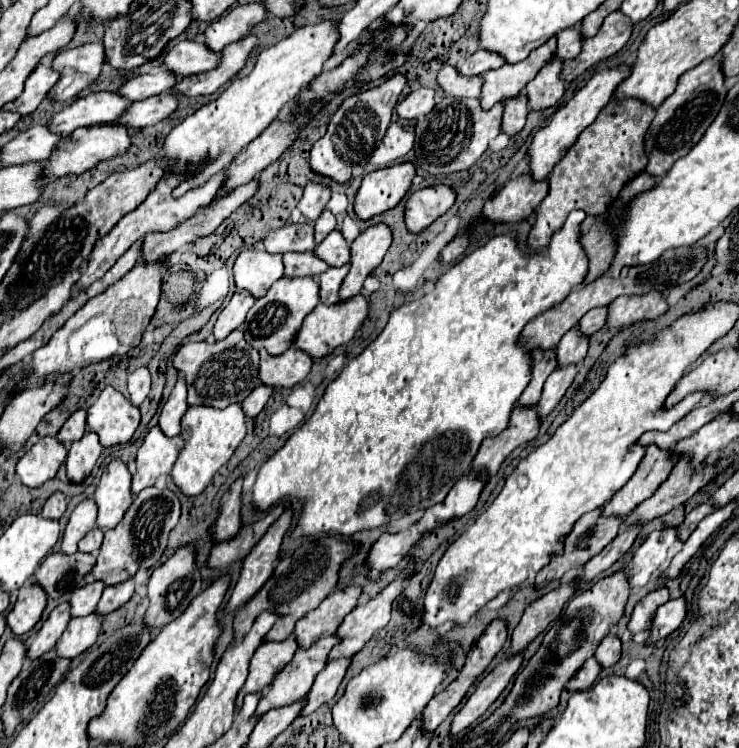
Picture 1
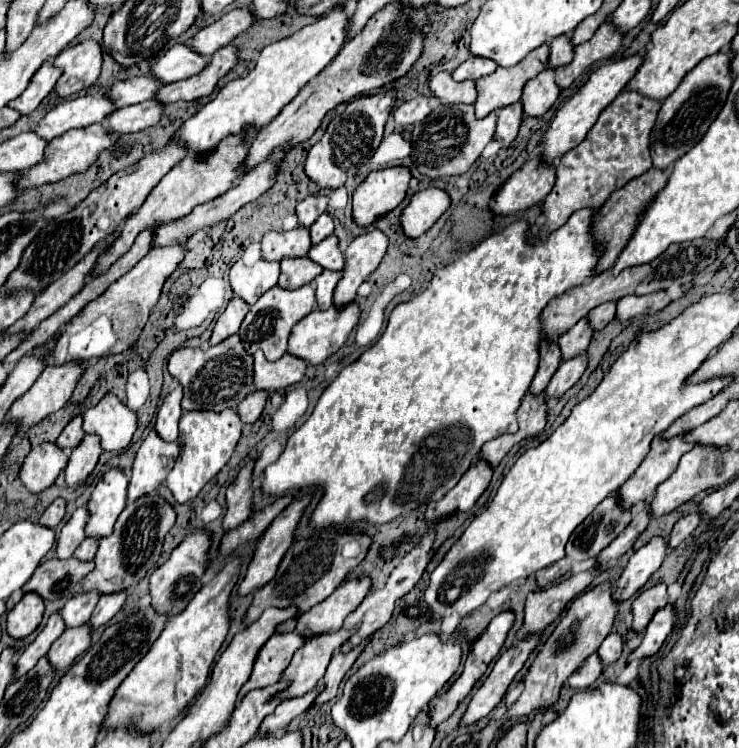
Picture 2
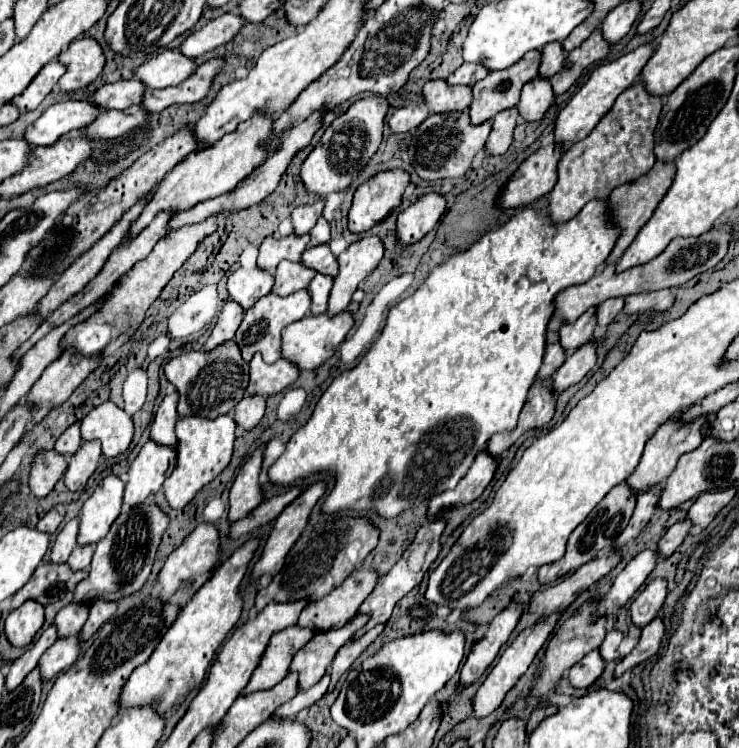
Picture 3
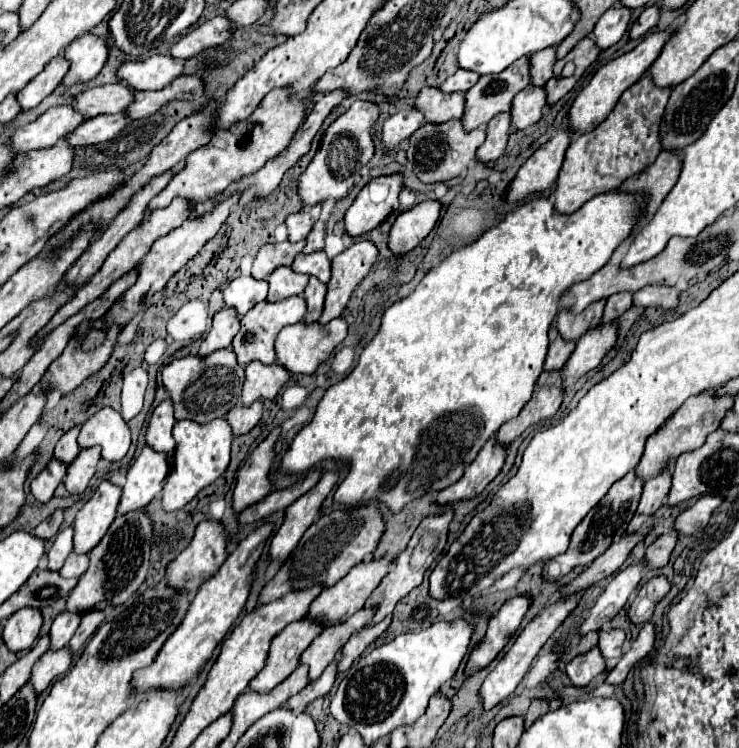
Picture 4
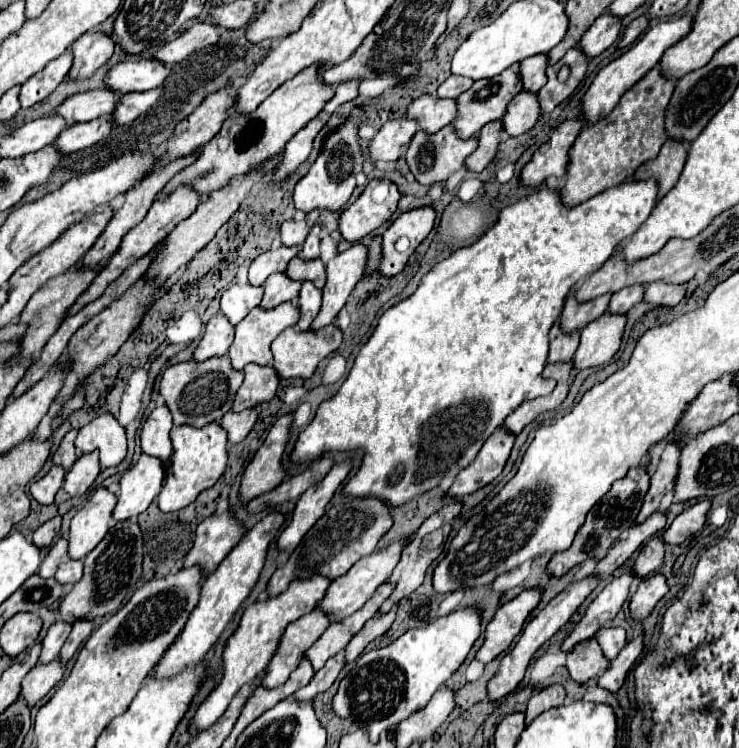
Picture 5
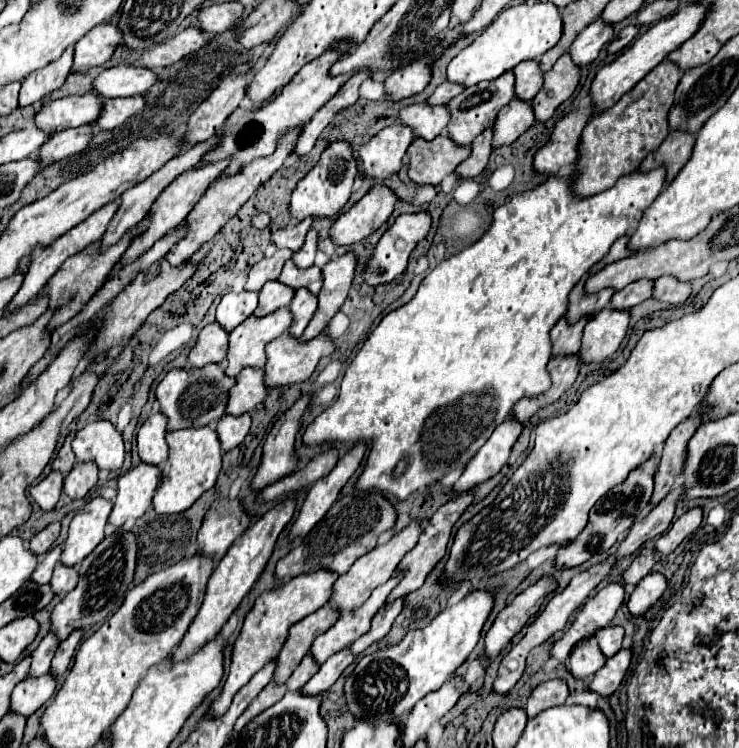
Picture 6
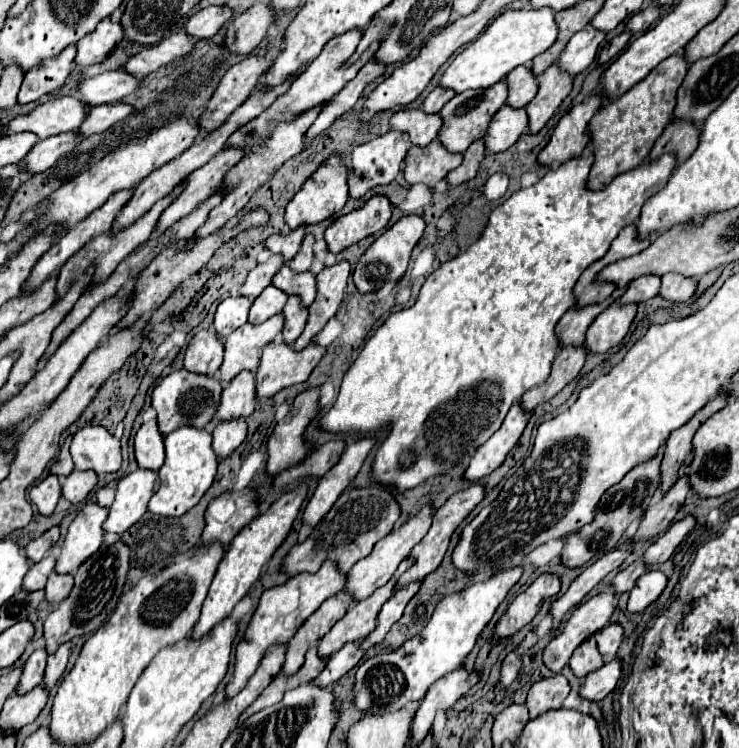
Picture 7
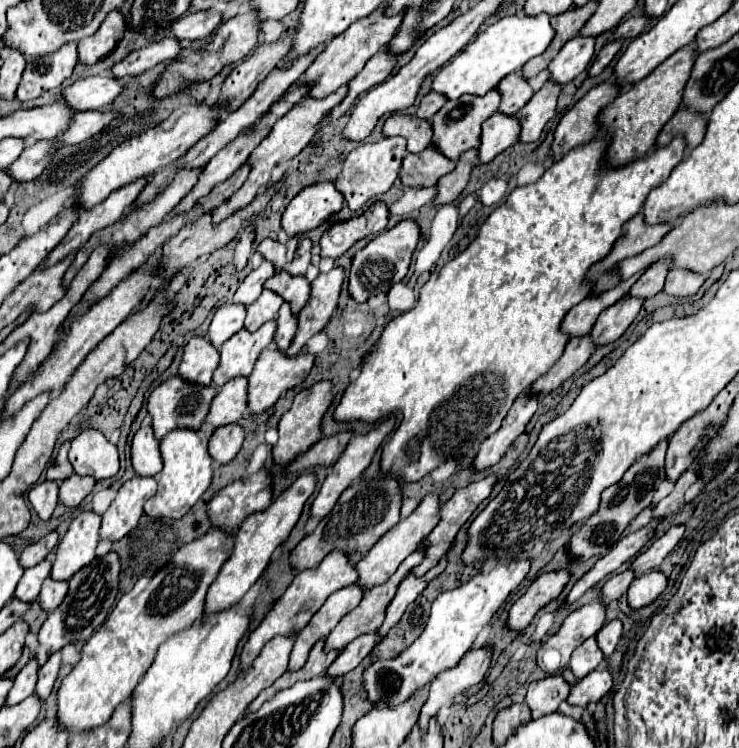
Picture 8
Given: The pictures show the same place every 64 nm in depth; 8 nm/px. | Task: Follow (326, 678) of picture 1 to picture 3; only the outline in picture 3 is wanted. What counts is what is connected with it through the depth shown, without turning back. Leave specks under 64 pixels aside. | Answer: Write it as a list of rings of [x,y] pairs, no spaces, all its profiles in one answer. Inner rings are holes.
[[[376,626],[376,628],[368,630],[368,632],[366,632],[362,638],[358,638],[356,642],[352,640],[352,642],[348,642],[342,650],[338,650],[332,666],[328,668],[328,674],[330,674],[330,678],[332,678],[330,688],[328,688],[328,694],[334,690],[334,686],[336,686],[336,682],[340,680],[340,676],[350,670],[350,666],[354,664],[354,660],[376,640],[376,636],[382,632],[382,628],[384,628],[384,626]]]

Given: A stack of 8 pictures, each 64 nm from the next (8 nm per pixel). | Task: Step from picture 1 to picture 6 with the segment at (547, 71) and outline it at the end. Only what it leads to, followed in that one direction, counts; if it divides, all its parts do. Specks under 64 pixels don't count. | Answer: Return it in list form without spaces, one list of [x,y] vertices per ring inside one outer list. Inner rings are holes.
[[[514,98],[504,106],[494,124],[494,146],[512,144],[520,134],[524,134],[536,122],[530,102],[520,102]]]

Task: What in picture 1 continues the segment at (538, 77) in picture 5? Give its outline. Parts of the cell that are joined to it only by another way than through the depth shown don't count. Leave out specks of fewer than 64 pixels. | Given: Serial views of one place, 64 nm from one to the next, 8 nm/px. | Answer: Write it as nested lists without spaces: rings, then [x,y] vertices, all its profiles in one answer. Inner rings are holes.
[[[572,26],[572,30],[562,30],[558,34],[556,58],[562,58],[562,60],[576,58],[582,50],[582,44],[584,44],[584,38],[580,38],[580,26]]]

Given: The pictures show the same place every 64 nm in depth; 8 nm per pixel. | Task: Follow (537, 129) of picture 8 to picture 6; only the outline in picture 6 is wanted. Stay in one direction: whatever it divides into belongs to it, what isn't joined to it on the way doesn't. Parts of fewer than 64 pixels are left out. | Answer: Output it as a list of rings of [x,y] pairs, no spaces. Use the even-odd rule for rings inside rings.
[[[566,52],[548,72],[544,72],[544,86],[532,98],[536,120],[542,122],[548,120],[554,114],[554,110],[572,96],[578,82],[580,82],[580,66],[576,66]]]

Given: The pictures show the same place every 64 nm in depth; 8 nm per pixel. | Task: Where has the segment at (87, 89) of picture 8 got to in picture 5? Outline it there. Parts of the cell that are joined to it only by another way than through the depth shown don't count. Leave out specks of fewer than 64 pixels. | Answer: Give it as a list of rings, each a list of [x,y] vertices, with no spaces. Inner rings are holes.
[[[156,58],[140,62],[120,62],[112,66],[106,76],[106,86],[118,94],[126,92],[146,92],[164,86],[166,78],[172,74],[172,66],[156,62]]]

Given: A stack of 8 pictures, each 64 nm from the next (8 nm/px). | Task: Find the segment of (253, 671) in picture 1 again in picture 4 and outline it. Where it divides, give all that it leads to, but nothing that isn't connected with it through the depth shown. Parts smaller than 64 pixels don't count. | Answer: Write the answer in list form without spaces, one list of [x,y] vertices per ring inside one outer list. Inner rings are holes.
[[[298,620],[288,624],[276,638],[272,638],[272,646],[266,658],[264,668],[250,680],[250,690],[254,692],[270,692],[282,680],[286,680],[298,666],[298,658],[304,648],[322,632],[318,622]]]

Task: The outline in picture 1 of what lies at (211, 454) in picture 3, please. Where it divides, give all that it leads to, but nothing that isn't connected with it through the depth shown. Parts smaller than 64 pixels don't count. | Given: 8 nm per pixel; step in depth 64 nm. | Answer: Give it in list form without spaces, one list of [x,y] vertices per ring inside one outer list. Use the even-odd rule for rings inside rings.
[[[232,404],[228,408],[210,408],[210,406],[190,406],[182,418],[182,438],[186,440],[184,450],[180,452],[174,468],[172,478],[180,486],[180,490],[188,496],[200,494],[214,478],[214,474],[224,466],[238,444],[246,436],[246,414],[242,404]]]

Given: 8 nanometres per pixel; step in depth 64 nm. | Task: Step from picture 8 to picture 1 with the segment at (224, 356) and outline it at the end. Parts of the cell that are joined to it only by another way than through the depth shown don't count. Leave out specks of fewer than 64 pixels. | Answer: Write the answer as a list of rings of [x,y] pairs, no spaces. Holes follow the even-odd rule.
[[[280,278],[266,296],[258,298],[250,308],[244,322],[244,336],[250,346],[256,350],[266,348],[270,354],[278,356],[288,350],[296,338],[296,330],[300,330],[306,314],[310,314],[320,302],[320,286],[316,278]]]

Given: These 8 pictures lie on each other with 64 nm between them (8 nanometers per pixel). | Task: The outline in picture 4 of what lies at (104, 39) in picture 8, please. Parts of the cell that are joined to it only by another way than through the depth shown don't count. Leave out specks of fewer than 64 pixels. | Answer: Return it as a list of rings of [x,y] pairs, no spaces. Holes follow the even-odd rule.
[[[84,34],[68,46],[64,56],[70,60],[70,70],[66,72],[62,86],[70,88],[74,84],[90,82],[106,64],[108,58],[108,46],[104,38],[98,38],[94,34]]]

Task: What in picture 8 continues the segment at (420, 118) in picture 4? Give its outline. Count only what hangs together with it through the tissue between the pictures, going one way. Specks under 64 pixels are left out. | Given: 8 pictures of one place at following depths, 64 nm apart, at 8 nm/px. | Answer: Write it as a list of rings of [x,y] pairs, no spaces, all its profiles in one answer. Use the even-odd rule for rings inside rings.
[[[396,136],[396,138],[382,138],[380,142],[374,144],[360,144],[358,148],[354,148],[346,162],[344,162],[344,170],[338,174],[336,182],[338,182],[338,190],[344,194],[346,204],[352,210],[358,210],[364,202],[368,202],[372,196],[384,194],[394,180],[398,178],[400,172],[400,162],[404,160],[404,156],[408,154],[406,150],[406,142],[404,138]]]

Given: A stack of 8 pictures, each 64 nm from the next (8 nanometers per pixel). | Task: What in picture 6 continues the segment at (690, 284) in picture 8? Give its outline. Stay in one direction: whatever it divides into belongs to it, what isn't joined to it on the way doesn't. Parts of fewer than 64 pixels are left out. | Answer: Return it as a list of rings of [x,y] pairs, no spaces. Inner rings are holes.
[[[660,276],[658,280],[654,280],[652,298],[666,304],[680,304],[690,296],[690,290],[692,290],[690,282],[680,282],[670,276]]]

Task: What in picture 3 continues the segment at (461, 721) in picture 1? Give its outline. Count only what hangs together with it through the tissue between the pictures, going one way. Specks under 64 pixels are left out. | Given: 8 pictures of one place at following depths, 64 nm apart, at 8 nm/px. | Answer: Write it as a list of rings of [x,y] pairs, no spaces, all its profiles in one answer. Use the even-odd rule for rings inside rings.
[[[554,614],[554,616],[550,616],[550,618],[544,618],[544,620],[536,622],[534,626],[522,630],[522,632],[518,634],[518,638],[502,652],[500,660],[496,662],[496,666],[494,666],[492,672],[486,676],[486,680],[482,682],[482,686],[478,688],[478,692],[476,692],[476,696],[474,696],[474,702],[472,702],[474,718],[486,718],[488,714],[492,714],[492,712],[502,704],[506,692],[508,692],[508,690],[516,684],[516,680],[528,670],[528,666],[532,664],[534,656],[538,654],[538,650],[542,648],[542,644],[544,644],[546,638],[550,636],[550,632],[554,630],[556,622],[558,622],[558,614]]]

